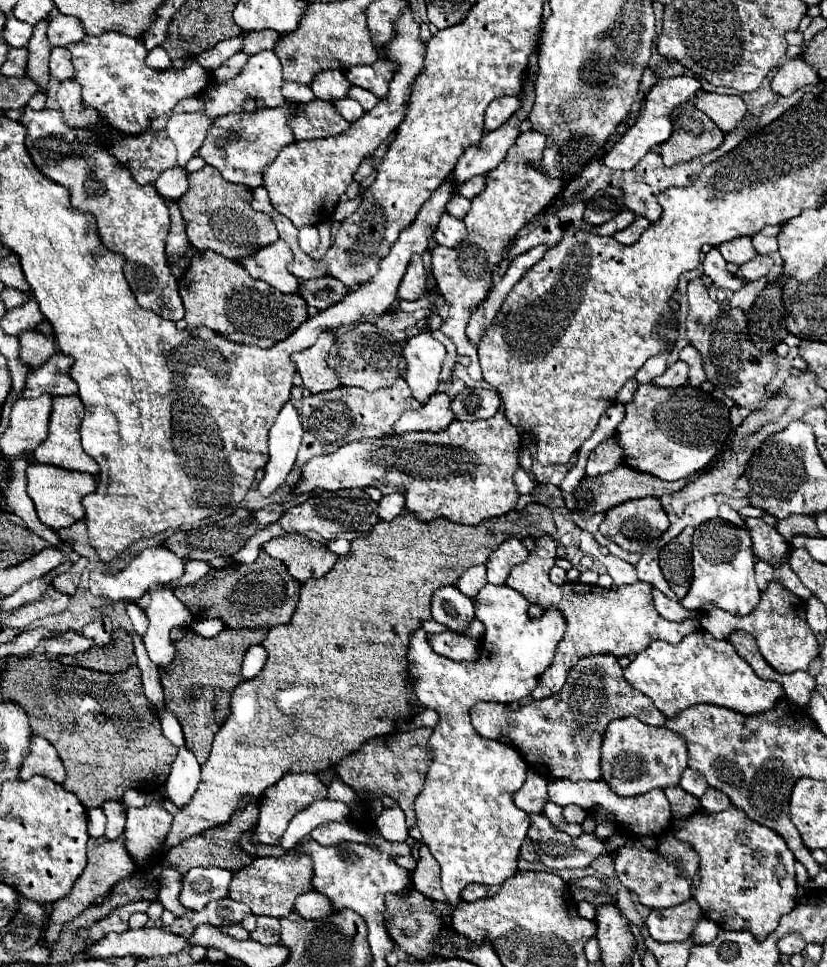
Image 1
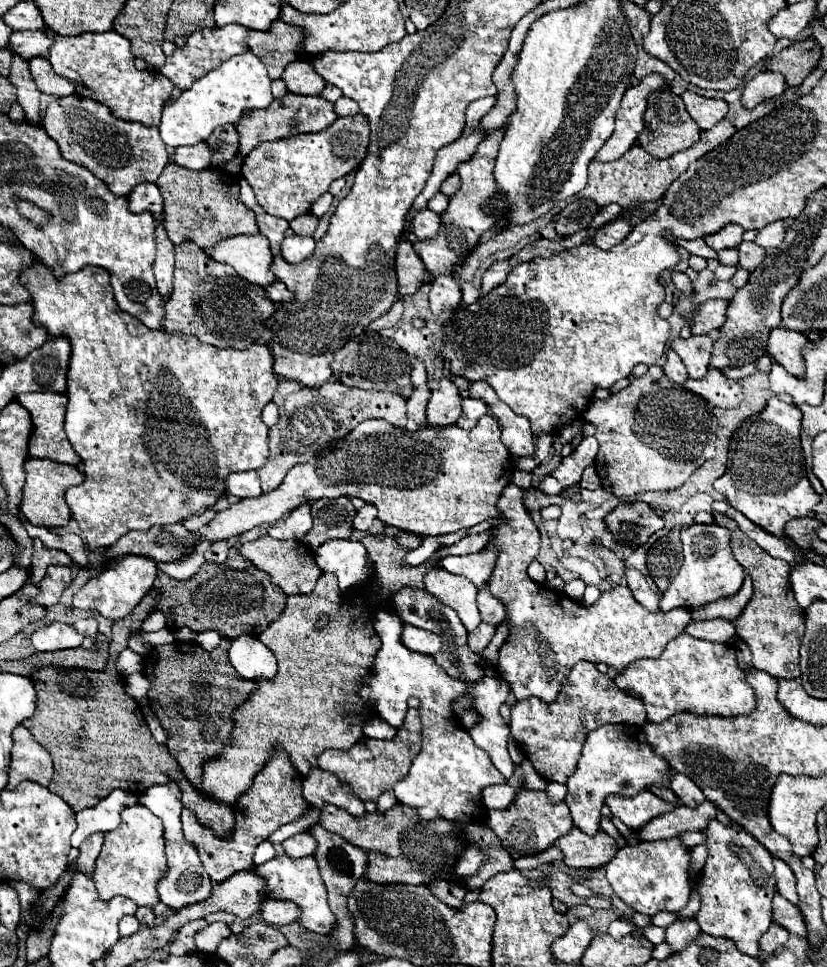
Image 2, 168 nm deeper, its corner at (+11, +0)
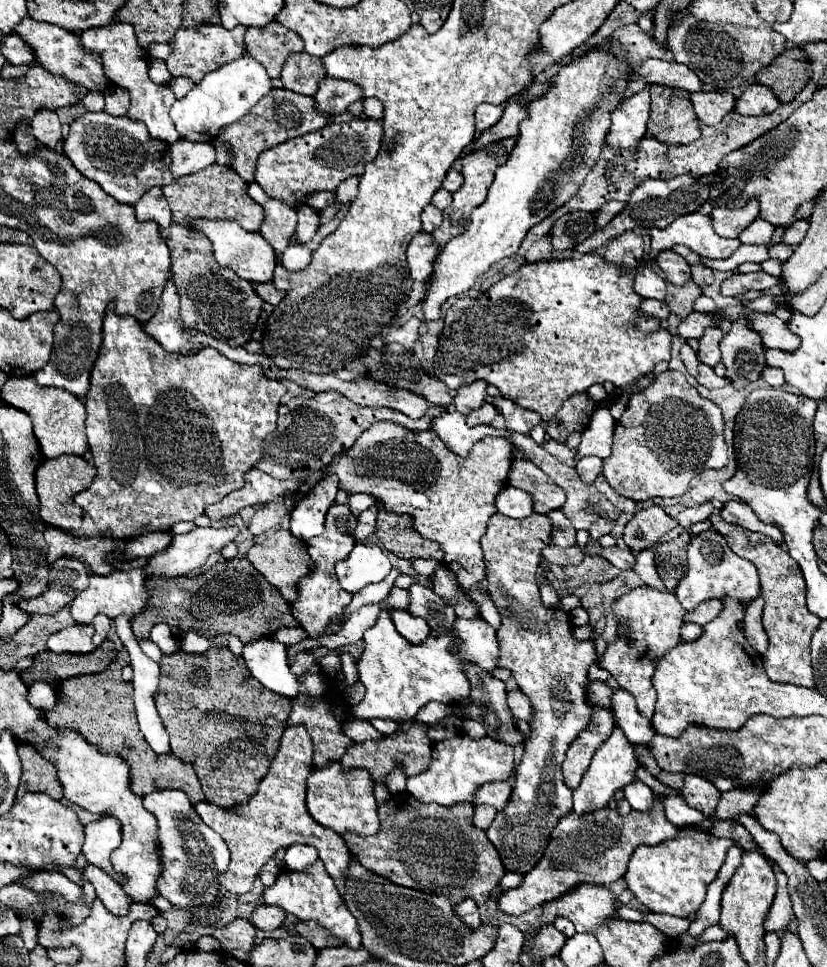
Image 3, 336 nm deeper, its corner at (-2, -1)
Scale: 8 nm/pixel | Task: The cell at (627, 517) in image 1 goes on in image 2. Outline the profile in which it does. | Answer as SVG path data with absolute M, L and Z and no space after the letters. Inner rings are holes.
M622 501L616 509L612 509L604 517L604 521L614 541L622 547L632 547L632 549L644 545L652 533L664 527L664 519L656 515L648 503L642 501L636 503Z

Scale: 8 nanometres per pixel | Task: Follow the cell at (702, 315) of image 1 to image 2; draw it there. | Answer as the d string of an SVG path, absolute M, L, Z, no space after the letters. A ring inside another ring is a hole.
M672 271L672 283L676 285L676 289L678 289L682 295L686 295L686 297L692 297L692 295L694 295L692 281L690 281L684 273L680 273L680 271Z

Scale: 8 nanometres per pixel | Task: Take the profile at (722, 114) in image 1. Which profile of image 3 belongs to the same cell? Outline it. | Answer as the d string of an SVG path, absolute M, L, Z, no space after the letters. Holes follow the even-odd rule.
M695 92L691 94L691 102L697 118L707 126L715 126L733 110L735 96L729 92Z

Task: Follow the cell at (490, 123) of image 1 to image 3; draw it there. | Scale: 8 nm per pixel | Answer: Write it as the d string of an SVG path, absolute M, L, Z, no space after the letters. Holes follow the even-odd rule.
M479 104L475 110L475 126L477 132L483 132L499 122L503 116L503 106L493 106L493 104Z

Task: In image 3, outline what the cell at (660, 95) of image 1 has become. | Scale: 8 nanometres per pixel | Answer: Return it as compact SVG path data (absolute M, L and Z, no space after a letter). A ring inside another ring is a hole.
M649 88L623 100L611 114L611 130L607 144L617 148L631 148L647 134L649 116Z

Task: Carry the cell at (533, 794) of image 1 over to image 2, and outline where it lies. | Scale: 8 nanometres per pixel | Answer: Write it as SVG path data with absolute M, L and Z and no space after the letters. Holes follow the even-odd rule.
M492 785L482 791L482 801L488 809L506 809L512 805L516 791L510 785Z

